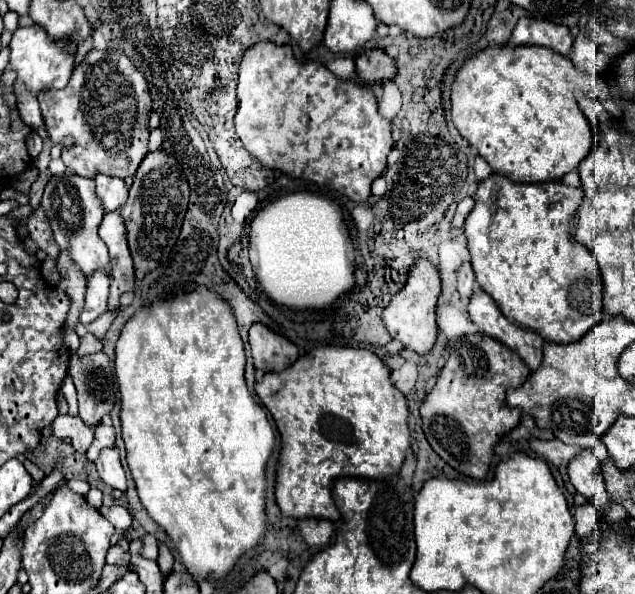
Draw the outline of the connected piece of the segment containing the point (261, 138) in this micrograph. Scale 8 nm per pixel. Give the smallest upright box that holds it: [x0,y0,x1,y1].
[234,45,396,203]

